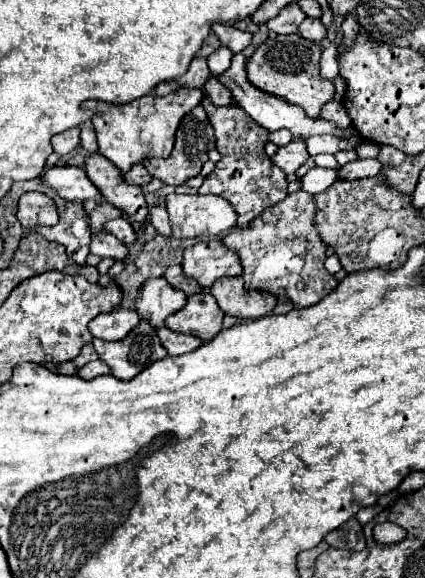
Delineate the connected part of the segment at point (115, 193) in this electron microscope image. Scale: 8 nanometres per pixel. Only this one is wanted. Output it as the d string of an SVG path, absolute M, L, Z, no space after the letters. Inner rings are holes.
M101 152L89 154L85 160L85 172L89 180L99 188L99 192L105 196L107 202L121 208L135 230L141 230L147 220L147 202L139 186L129 186L123 182L119 168L115 168L113 162L107 162Z

